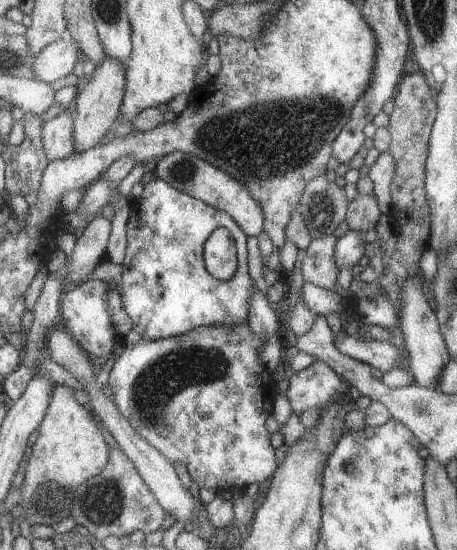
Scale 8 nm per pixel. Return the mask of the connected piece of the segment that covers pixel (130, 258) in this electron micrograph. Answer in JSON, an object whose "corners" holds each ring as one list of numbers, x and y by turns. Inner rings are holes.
{"corners":[[153,176,153,178,148,182,143,183,142,185,142,194,138,196,136,200,132,200,130,203,130,215,126,224,126,237,127,237,127,246,125,249,125,256,122,262,122,293,121,293,121,304,123,310,126,312,126,315,129,317,129,320,132,324,132,329,136,331,142,338,146,339,164,339,167,337,174,337,185,334,190,330,199,328,199,327,208,327,208,326,217,326,217,325,235,325,236,323,248,323,247,315,249,305,247,304,247,298,250,297,250,288,253,286,253,281,248,275,247,268,247,258,248,254,246,252,246,236,244,232,240,230,238,224,225,214,224,212,215,210,212,206,189,196,188,194,179,192,175,190,172,186,169,186,166,182,163,182,161,179],[218,228,225,228,232,236,234,244,236,246,236,255,237,255,237,268,235,274,230,278,230,280,222,282,216,280,206,272,204,262,203,262,203,244,205,243,208,236,211,232]]}

